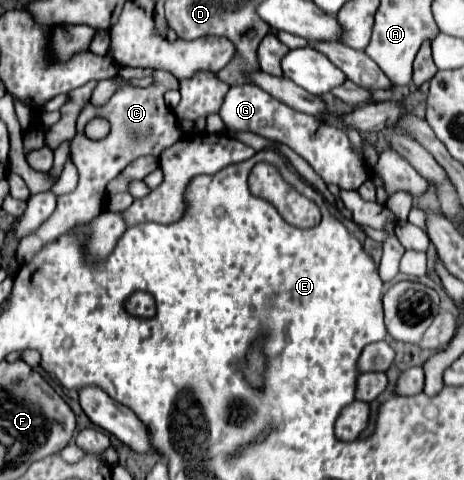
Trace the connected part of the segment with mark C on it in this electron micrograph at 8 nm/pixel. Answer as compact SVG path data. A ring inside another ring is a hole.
M155 70L155 82L147 88L135 88L131 84L127 84L119 74L113 76L113 80L117 80L117 92L111 96L111 100L103 106L103 108L95 108L93 104L87 104L83 108L83 112L79 114L77 120L77 134L71 140L71 160L75 162L77 170L79 170L79 186L75 192L67 194L67 196L59 196L57 198L57 208L55 212L49 216L49 220L45 220L35 232L27 234L17 248L17 262L25 264L29 262L35 252L39 252L45 244L57 240L61 234L65 234L73 224L85 224L89 220L93 220L95 216L101 214L103 208L103 198L105 198L105 186L119 176L133 160L141 158L141 156L157 156L163 152L163 148L175 144L179 140L179 128L177 128L177 120L173 110L163 102L163 94L171 88L179 90L178 80L169 72L157 72ZM93 118L105 118L111 126L109 134L103 140L89 140L85 136L85 126L87 122L91 122Z

